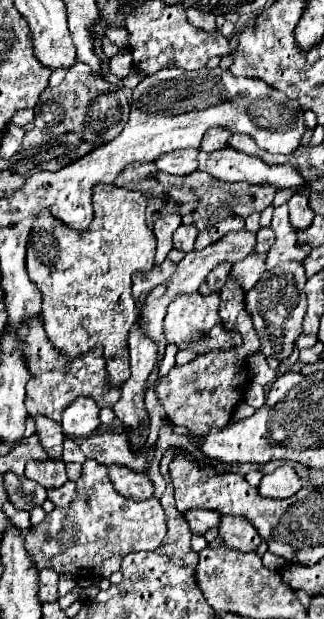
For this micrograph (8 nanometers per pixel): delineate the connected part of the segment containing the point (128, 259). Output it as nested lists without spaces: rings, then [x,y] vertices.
[[[98,184],[94,188],[94,220],[90,222],[90,228],[86,230],[72,230],[70,226],[66,228],[66,224],[62,224],[58,218],[54,218],[48,210],[42,210],[42,214],[32,222],[32,230],[30,230],[30,238],[28,238],[28,248],[26,248],[26,270],[30,280],[40,288],[44,300],[42,300],[42,318],[44,318],[44,328],[46,334],[50,338],[50,342],[66,356],[78,356],[84,354],[96,346],[104,346],[106,354],[108,354],[108,380],[114,386],[122,386],[122,380],[126,380],[126,376],[130,376],[130,368],[128,368],[128,356],[126,356],[126,336],[130,332],[130,326],[134,324],[134,316],[136,316],[136,308],[134,308],[134,298],[132,298],[132,274],[136,270],[150,270],[154,266],[154,254],[156,254],[156,238],[152,228],[146,224],[144,218],[146,212],[146,198],[142,196],[142,192],[130,192],[124,188],[118,188],[114,184]]]

